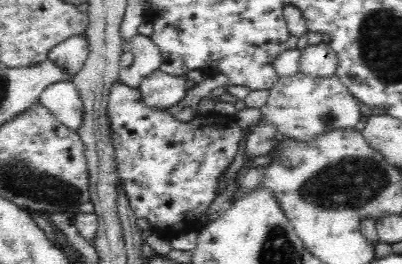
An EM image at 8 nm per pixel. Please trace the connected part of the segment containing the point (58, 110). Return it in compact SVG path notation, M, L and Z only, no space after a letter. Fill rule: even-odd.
M73 82L53 83L39 95L39 99L56 117L56 120L60 121L67 129L78 131L82 127L84 105Z

